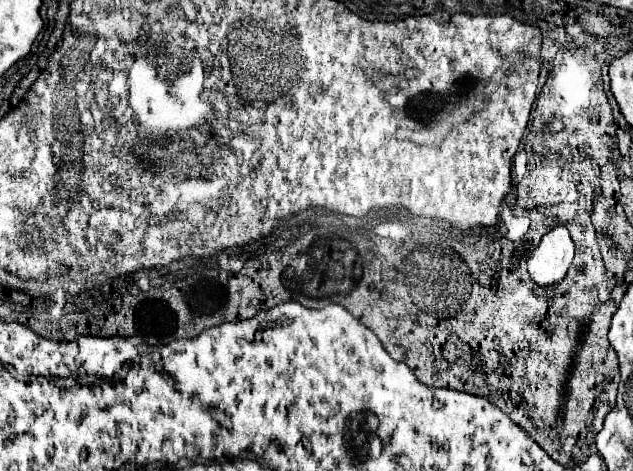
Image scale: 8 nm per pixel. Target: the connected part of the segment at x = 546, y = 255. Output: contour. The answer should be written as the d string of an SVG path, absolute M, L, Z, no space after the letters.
M556 226L542 236L542 242L528 258L528 272L538 286L560 282L574 258L574 242L564 226Z

